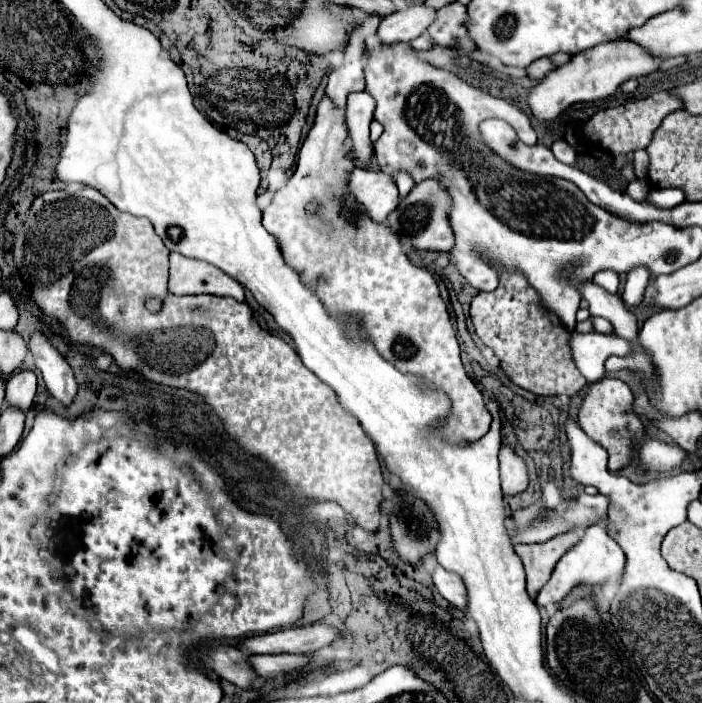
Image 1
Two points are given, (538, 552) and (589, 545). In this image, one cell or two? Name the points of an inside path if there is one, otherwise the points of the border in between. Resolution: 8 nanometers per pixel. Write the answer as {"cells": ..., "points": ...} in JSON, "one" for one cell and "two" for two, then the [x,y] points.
{"cells":"two","points":[[541,590],[549,582],[559,559],[574,544],[577,544],[580,539]]}

